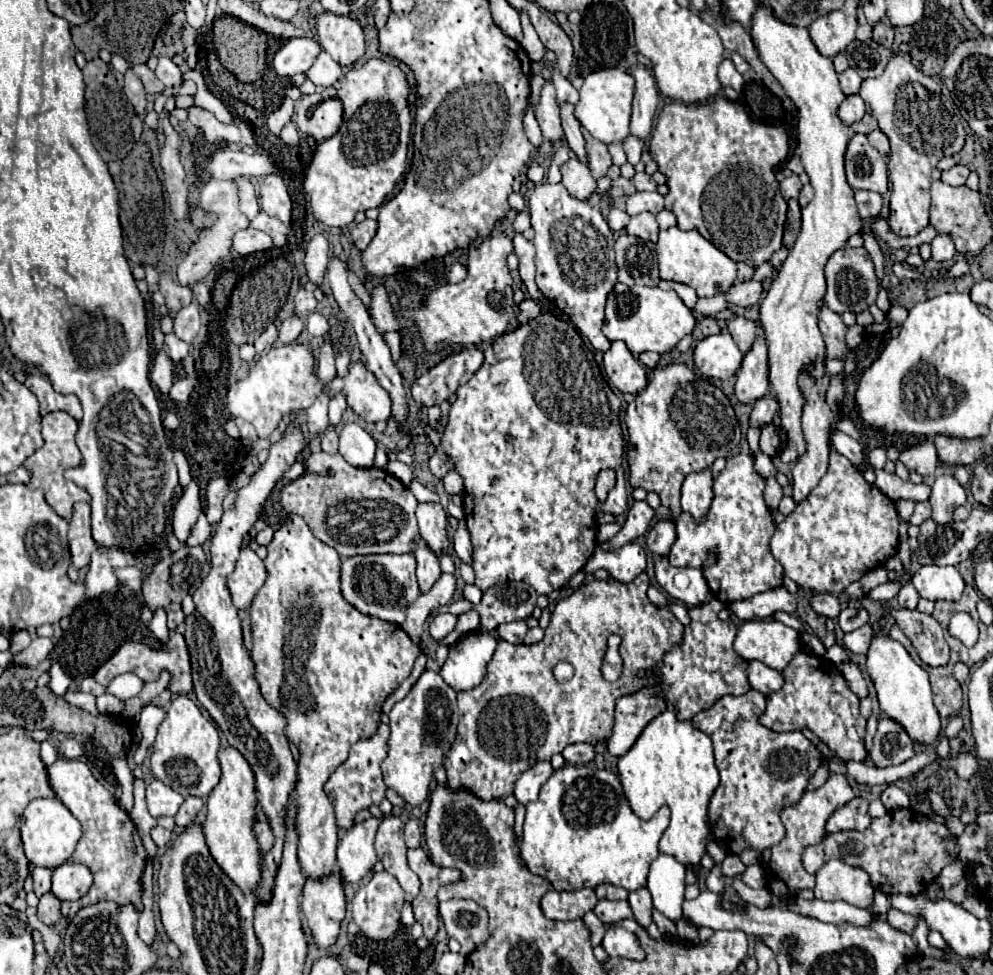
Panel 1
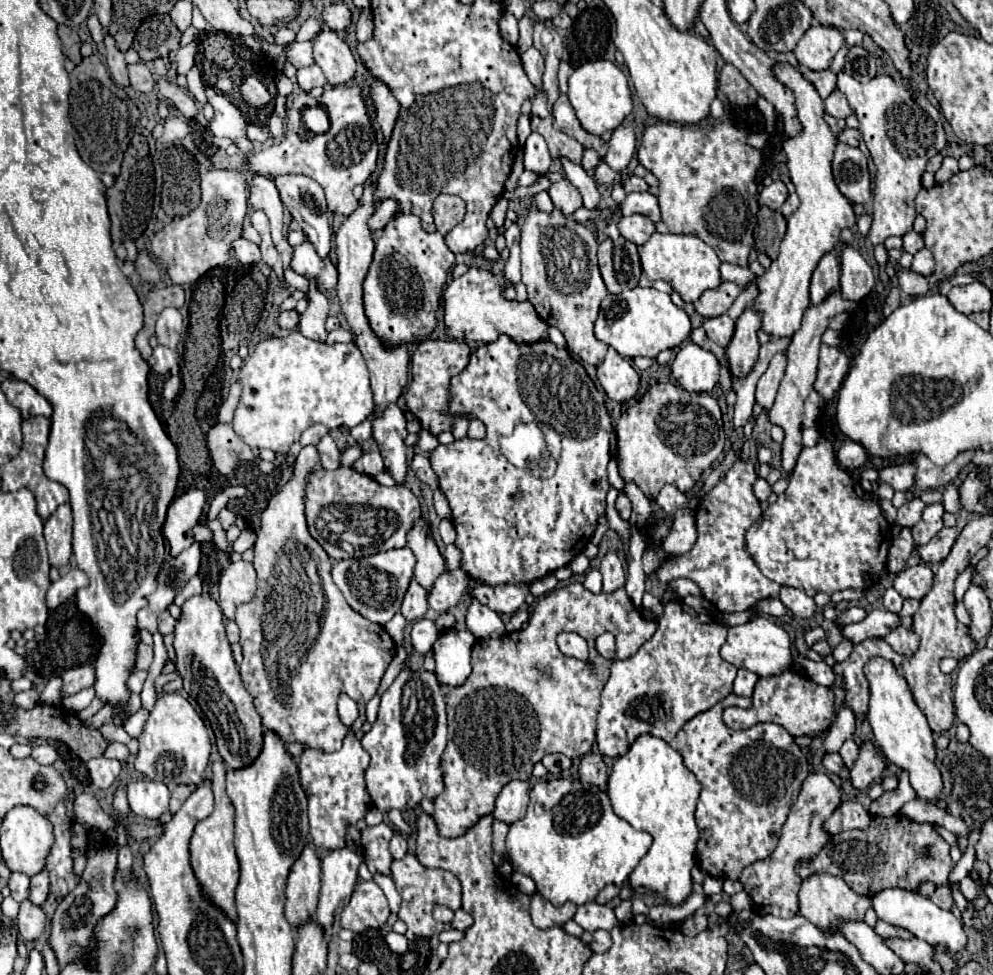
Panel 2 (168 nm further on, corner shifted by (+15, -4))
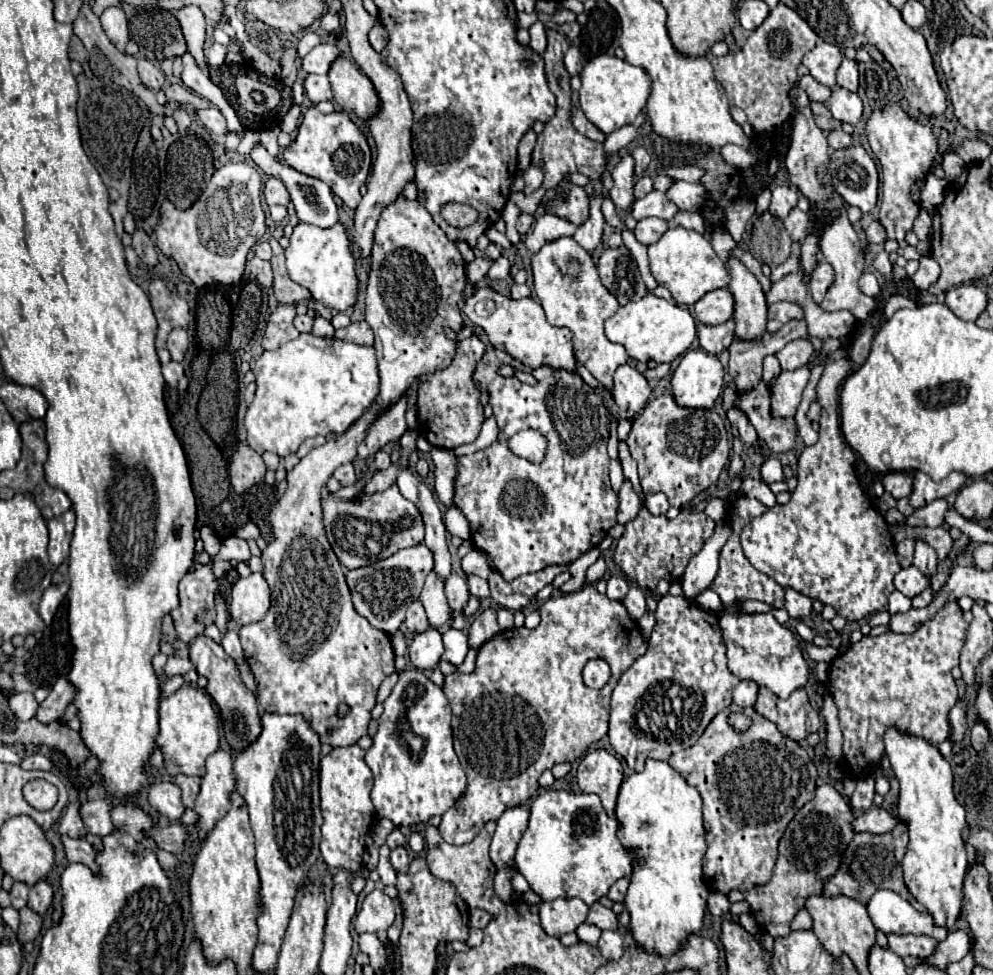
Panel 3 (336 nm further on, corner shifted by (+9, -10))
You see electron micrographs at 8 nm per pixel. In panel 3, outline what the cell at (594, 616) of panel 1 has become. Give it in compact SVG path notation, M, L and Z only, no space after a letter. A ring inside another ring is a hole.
M583 585L583 587L581 587L579 591L575 591L575 593L569 593L569 595L555 595L555 597L551 597L551 599L547 599L547 601L541 605L539 615L541 615L541 623L539 623L535 629L527 629L525 625L523 625L523 627L513 627L513 629L507 629L507 631L497 633L497 635L491 637L487 643L483 643L483 645L479 647L479 653L477 653L477 667L475 667L475 671L473 671L471 675L451 673L451 675L445 677L443 693L447 695L449 705L451 705L451 711L453 711L451 727L453 727L455 753L457 753L457 757L459 757L459 761L461 761L465 773L467 773L467 781L469 781L467 793L465 793L451 809L447 809L447 811L443 813L443 819L441 819L441 825L439 825L441 837L443 837L447 843L451 843L451 845L465 845L465 843L469 843L469 841L483 829L483 825L485 825L489 819L497 821L497 819L503 815L505 809L499 809L499 801L501 801L501 799L499 799L499 797L501 797L499 791L501 791L503 787L509 787L511 793L513 793L509 805L505 805L505 807L525 805L525 803L537 793L537 789L539 789L539 777L541 777L541 773L543 773L545 769L551 769L553 765L565 763L565 761L567 761L567 763L579 761L579 757L581 757L583 753L587 753L587 749L589 749L593 743L597 743L597 741L607 733L609 711L611 711L611 707L609 707L609 697L611 697L613 687L619 683L619 677L633 665L633 661L635 661L637 657L641 657L641 655L647 651L647 643L645 643L645 639L641 637L641 633L637 631L639 627L637 627L637 623L629 617L629 613L627 613L627 609L623 607L623 603L611 601L607 595L601 595L593 585ZM595 657L603 657L603 659L611 665L611 679L609 679L609 683L607 683L603 689L589 689L589 687L585 687L585 683L583 683L583 679L581 679L581 669L583 669L583 665L585 665L589 659L595 659Z

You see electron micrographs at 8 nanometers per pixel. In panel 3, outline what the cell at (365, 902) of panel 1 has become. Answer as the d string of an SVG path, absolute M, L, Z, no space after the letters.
M373 889L355 917L357 933L383 935L395 921L395 903L381 889Z

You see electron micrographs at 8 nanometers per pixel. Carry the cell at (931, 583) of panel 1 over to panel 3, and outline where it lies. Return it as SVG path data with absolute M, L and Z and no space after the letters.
M913 565L907 567L907 569L901 569L895 575L895 589L901 591L903 595L907 595L907 597L919 595L927 585L929 585L929 579Z

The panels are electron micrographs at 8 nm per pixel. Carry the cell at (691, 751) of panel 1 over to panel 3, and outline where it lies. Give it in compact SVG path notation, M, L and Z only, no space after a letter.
M649 759L645 763L645 769L641 773L629 775L619 791L617 799L617 821L619 821L619 841L627 851L637 853L631 883L625 895L625 907L629 911L631 923L629 931L635 939L635 943L659 957L671 957L679 951L679 947L685 943L685 939L693 933L699 933L703 929L705 909L707 909L707 895L709 889L703 883L703 855L707 851L705 843L705 831L701 823L701 797L699 791L689 787L679 773L675 773L669 763L665 761L653 761Z

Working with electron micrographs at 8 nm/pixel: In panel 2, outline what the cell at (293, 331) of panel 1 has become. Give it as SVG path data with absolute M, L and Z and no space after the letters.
M283 311L279 317L277 317L277 325L281 331L293 331L299 323L299 315L297 311Z

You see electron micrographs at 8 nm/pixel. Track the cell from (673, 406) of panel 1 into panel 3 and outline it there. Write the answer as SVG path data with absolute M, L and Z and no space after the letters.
M661 395L655 401L647 403L645 411L633 421L633 427L627 435L627 445L631 449L633 459L639 467L639 483L645 493L657 493L663 491L669 499L671 507L683 509L687 507L695 495L705 491L709 485L713 485L719 477L719 473L729 463L729 443L727 443L727 431L723 419L713 409L683 409L675 403L671 395Z

